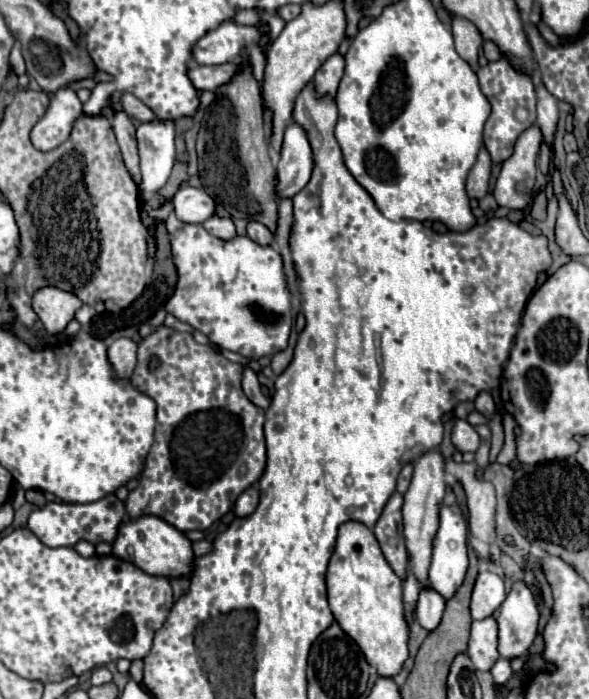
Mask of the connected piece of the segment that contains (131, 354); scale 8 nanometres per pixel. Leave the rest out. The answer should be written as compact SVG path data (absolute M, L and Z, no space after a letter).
M120 337L108 345L108 357L118 377L132 375L136 367L136 353L138 353L138 343L126 337Z

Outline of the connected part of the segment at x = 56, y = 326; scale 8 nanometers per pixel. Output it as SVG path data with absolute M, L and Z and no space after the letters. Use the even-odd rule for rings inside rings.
M52 285L38 289L32 295L32 309L36 311L44 329L52 335L62 333L80 307L82 301L74 293L56 289Z

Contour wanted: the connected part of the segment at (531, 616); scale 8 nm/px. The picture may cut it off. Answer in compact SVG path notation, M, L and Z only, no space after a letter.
M524 579L514 581L496 619L500 629L498 649L504 659L524 657L528 653L528 647L538 633L538 619L538 605L530 587L524 583Z

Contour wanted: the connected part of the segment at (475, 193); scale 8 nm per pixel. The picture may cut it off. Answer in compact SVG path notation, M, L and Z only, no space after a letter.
M486 147L480 149L476 165L468 173L466 189L472 199L482 199L488 193L488 183L490 183L490 171L492 171L492 159Z

